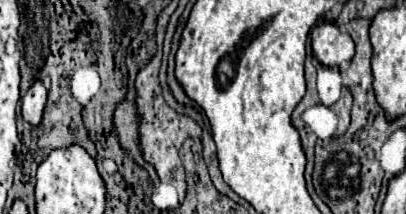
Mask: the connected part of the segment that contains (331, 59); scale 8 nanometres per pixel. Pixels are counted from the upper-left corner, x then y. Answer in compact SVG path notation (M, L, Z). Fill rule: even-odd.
M333 22L315 26L311 32L311 48L319 64L327 68L339 68L341 64L349 62L355 52L351 36L339 32Z

